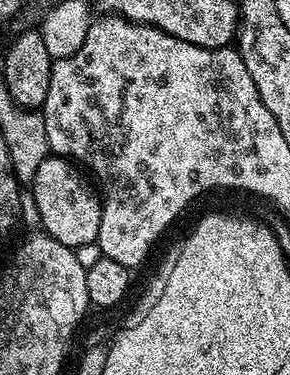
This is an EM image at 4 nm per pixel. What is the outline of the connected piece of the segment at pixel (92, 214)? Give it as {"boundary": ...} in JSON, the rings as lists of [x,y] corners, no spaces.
{"boundary":[[[51,154],[40,162],[32,181],[36,210],[40,210],[41,231],[75,250],[97,241],[102,221],[102,200],[95,185],[89,179],[86,181],[81,171],[83,169],[73,159]]]}

